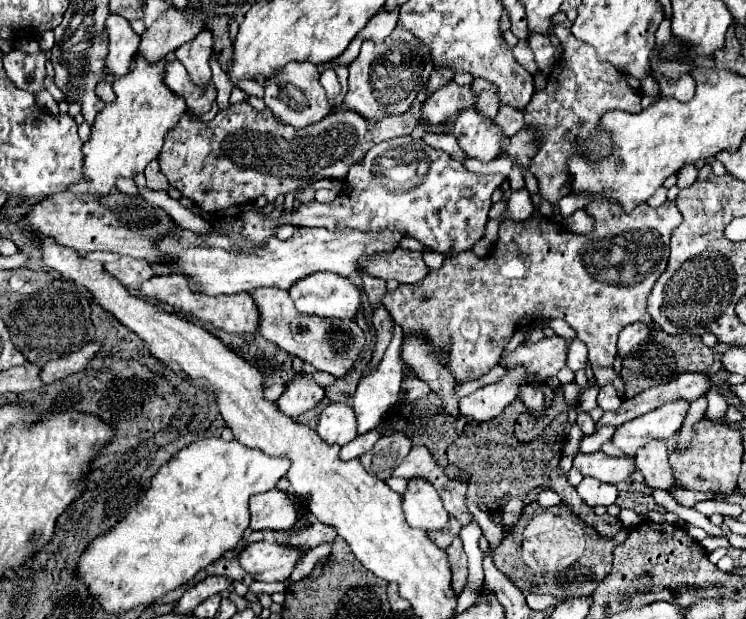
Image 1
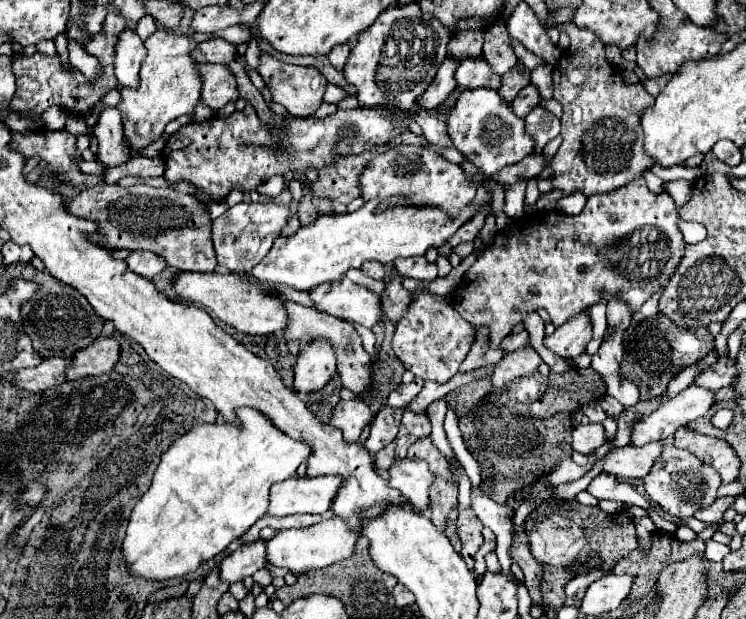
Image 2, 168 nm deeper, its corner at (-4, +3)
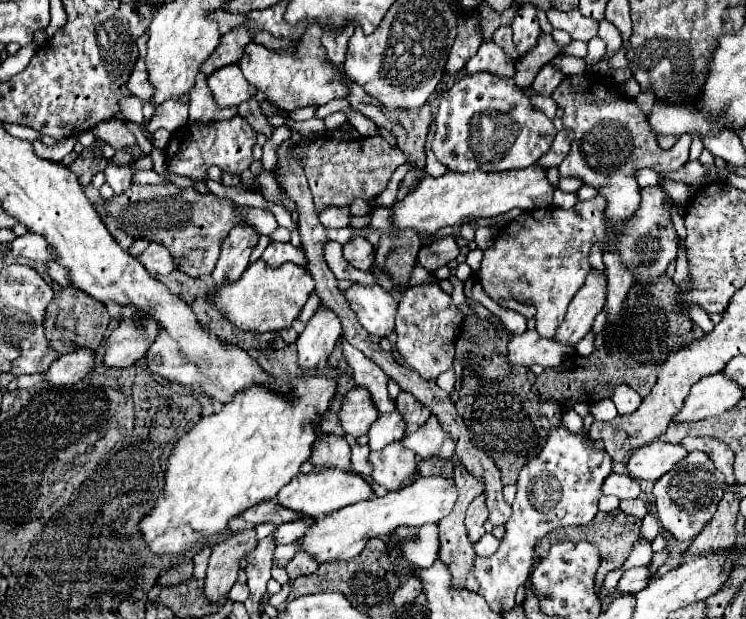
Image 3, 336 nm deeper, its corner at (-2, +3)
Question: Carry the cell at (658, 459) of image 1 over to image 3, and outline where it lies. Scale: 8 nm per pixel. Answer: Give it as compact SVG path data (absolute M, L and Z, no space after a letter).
M690 451L682 461L678 461L654 483L652 495L662 527L670 531L678 541L696 537L702 531L702 525L706 525L706 521L710 521L710 517L714 515L718 501L724 495L724 487L726 481L710 461L710 457L702 451Z

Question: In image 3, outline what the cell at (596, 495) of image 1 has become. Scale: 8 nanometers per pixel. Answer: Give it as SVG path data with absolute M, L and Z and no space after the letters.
M610 473L602 483L602 495L614 495L618 499L636 499L640 495L640 485L628 475Z

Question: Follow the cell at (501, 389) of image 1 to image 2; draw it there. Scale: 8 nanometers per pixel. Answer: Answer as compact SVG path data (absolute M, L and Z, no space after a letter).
M526 345L518 351L506 353L500 359L500 363L496 363L494 373L492 373L494 391L512 383L516 377L524 377L524 375L534 373L540 363L542 363L542 357L538 355L538 351L532 345Z

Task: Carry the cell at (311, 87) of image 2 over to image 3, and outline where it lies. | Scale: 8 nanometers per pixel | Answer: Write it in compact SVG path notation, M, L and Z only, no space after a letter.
M308 29L302 35L300 49L296 53L276 53L250 41L238 65L244 77L248 79L248 83L258 87L268 101L272 101L276 107L284 109L286 113L292 113L308 105L324 105L330 99L346 97L348 89L346 85L340 83L342 71L336 65L330 65L326 57L322 57L320 37L322 33L318 33L318 29Z

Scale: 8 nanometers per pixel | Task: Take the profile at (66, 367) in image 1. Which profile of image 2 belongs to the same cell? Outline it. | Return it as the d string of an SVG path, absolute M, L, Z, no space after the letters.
M98 337L88 349L76 353L68 379L80 379L86 375L100 375L114 369L120 359L120 343L114 337Z

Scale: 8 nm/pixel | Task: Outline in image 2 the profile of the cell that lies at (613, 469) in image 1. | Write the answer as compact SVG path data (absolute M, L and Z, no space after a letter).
M648 443L642 447L628 445L622 449L612 449L606 453L604 471L624 481L642 479L650 473L652 465L660 459L660 453L662 453L662 443Z

